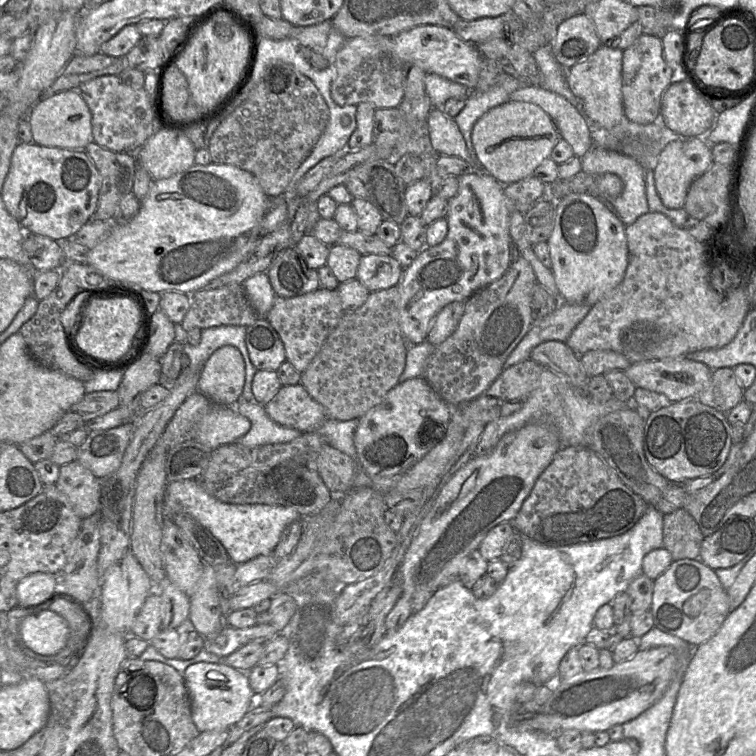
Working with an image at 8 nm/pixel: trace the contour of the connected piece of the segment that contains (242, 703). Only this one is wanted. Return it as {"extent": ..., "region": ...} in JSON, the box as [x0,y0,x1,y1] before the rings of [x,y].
{"extent":[183,663,256,732],"region":[[[196,663],[189,666],[183,675],[187,686],[192,720],[200,732],[228,730],[238,722],[256,703],[247,672],[220,663]]]}

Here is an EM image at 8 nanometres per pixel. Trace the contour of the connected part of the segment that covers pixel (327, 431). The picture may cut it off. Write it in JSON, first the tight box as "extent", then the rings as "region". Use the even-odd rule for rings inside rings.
{"extent":[315,419,358,459],"region":[[[326,419],[315,432],[323,436],[326,442],[337,450],[356,459],[357,453],[354,444],[354,434],[358,424],[358,419],[346,421]]]}

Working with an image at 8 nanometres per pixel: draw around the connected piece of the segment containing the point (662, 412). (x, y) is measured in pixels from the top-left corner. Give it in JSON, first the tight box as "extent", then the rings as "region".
{"extent":[643,399,732,483],"region":[[[697,399],[671,402],[658,411],[646,414],[643,450],[651,467],[671,483],[685,481],[715,473],[725,463],[732,446],[731,426],[726,413],[702,404]]]}

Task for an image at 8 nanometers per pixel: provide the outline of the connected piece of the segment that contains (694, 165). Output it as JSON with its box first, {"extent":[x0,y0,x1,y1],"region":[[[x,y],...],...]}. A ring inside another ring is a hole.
{"extent":[654,138,713,209],"region":[[[698,138],[675,140],[667,144],[654,170],[656,190],[662,203],[671,209],[684,208],[691,183],[713,164],[712,148]]]}

